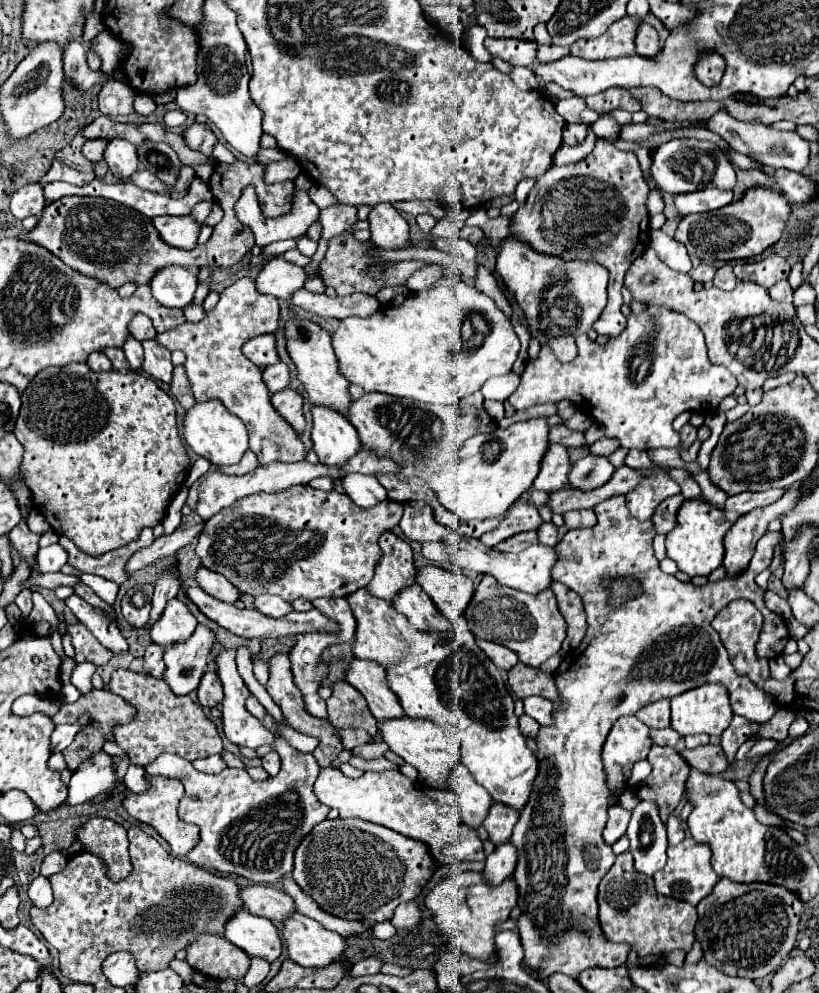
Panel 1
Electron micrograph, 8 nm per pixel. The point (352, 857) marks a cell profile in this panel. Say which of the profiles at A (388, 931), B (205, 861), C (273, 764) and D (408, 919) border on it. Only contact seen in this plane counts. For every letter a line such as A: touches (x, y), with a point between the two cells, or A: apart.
A: touches (380, 921)
B: touches (301, 841)
C: apart
D: touches (399, 904)

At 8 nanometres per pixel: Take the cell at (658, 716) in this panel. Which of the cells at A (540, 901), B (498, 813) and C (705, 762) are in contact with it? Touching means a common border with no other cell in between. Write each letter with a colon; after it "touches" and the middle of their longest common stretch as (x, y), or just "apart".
A: touches (651, 702)
B: apart
C: apart

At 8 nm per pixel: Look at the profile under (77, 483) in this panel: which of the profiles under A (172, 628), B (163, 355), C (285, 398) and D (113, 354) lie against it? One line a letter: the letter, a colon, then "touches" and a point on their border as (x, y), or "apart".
A: apart
B: touches (147, 374)
C: apart
D: touches (120, 370)

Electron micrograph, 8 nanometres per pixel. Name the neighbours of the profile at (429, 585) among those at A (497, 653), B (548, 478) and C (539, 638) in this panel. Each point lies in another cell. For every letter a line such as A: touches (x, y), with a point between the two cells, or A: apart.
A: apart
B: apart
C: touches (468, 606)

